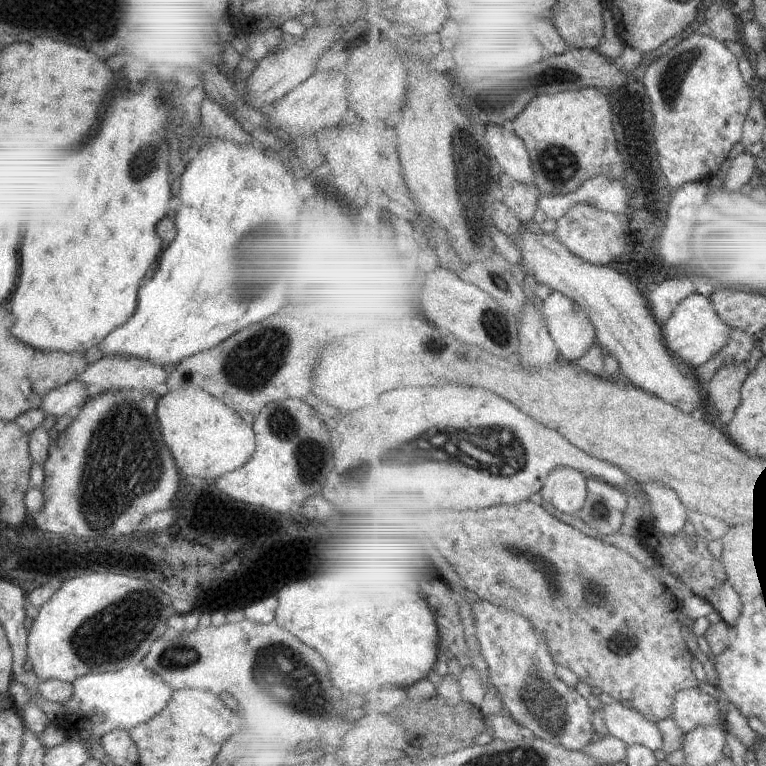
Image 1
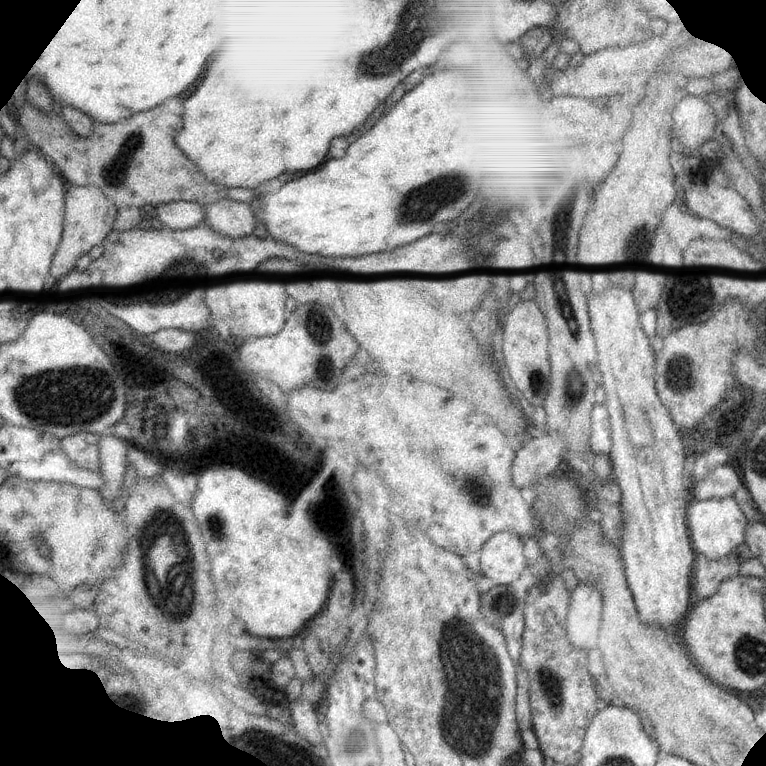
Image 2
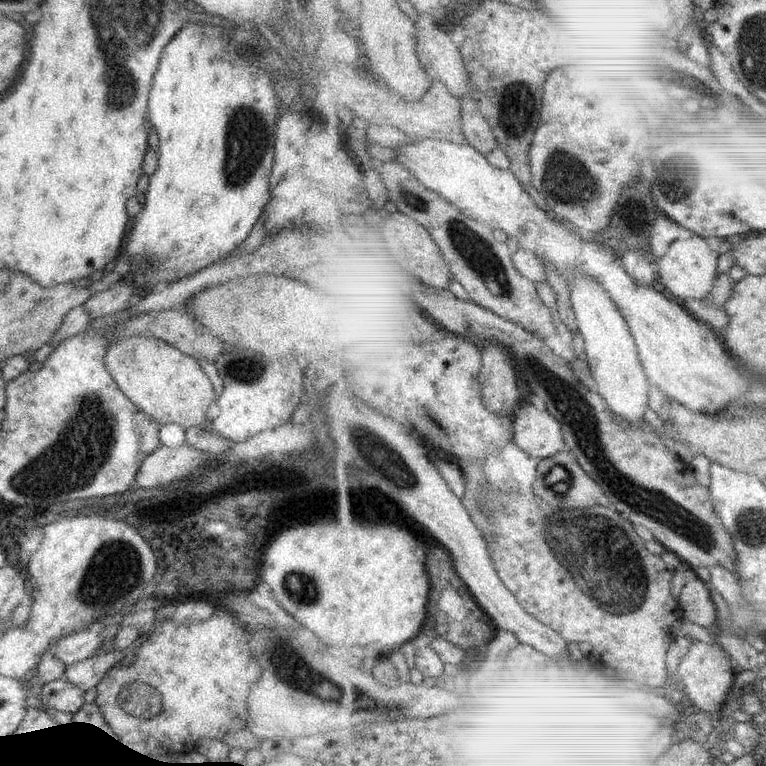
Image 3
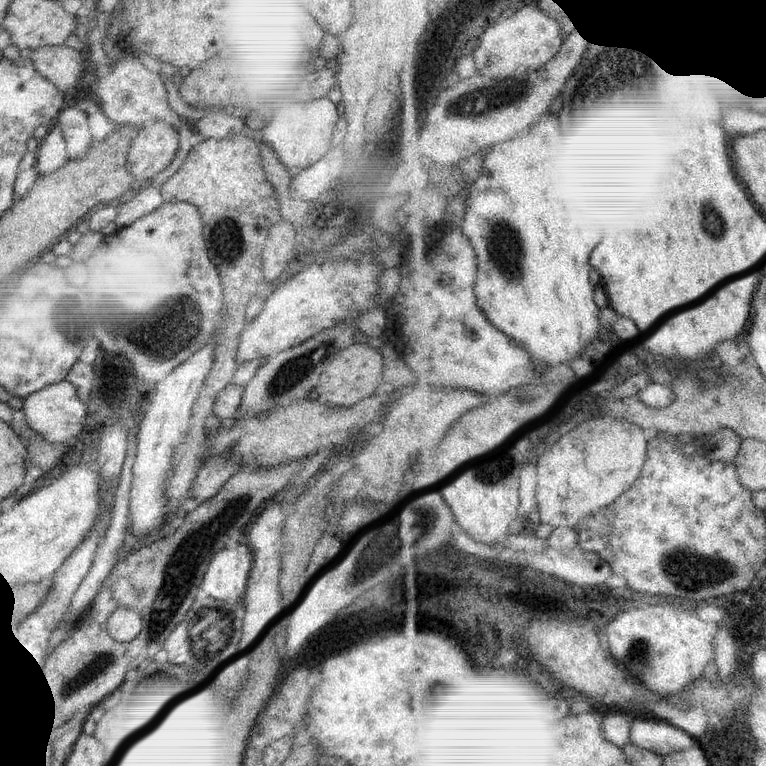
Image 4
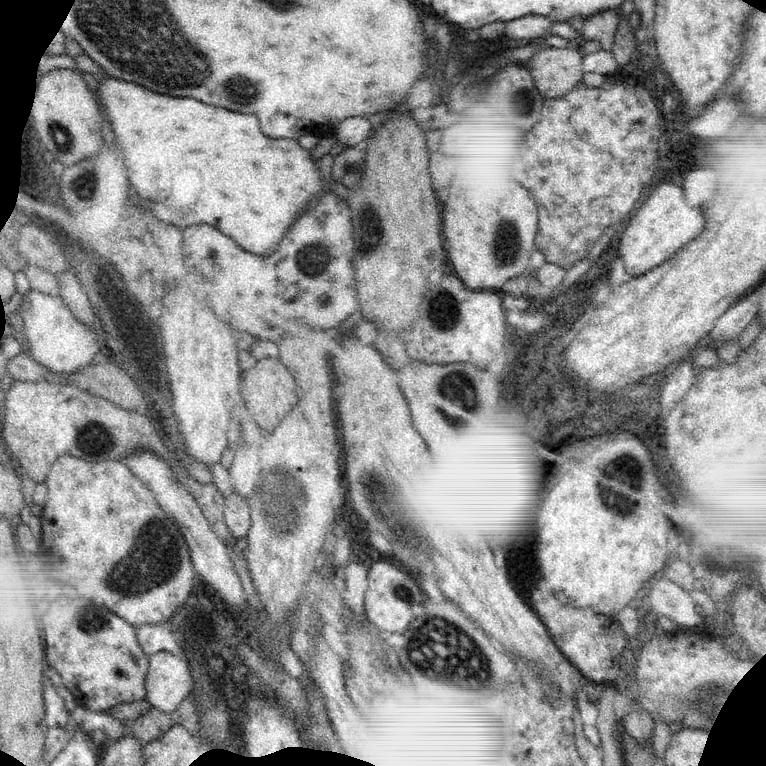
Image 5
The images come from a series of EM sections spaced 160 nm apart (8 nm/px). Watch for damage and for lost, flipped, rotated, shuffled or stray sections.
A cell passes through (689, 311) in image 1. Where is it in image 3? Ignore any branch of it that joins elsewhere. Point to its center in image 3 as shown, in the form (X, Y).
(689, 272)

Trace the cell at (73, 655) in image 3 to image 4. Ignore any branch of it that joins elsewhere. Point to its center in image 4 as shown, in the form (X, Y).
(656, 736)

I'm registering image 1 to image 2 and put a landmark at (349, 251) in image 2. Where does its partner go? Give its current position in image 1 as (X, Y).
(241, 313)

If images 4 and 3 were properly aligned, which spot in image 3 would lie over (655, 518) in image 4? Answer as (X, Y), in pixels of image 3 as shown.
(91, 425)

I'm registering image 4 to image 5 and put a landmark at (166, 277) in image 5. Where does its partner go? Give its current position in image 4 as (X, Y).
(408, 223)

